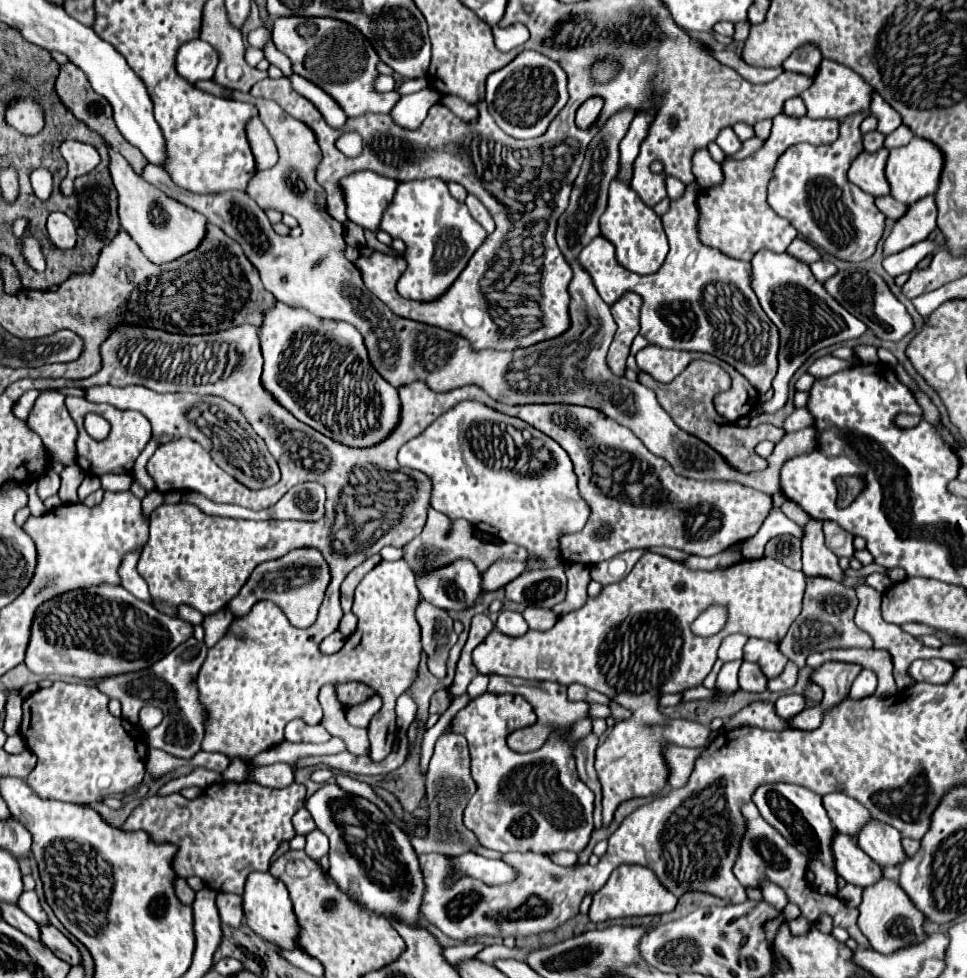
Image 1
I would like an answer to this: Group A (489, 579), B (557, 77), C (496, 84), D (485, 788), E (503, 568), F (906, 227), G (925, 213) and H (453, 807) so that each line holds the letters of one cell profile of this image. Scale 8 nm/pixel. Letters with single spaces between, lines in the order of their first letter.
A E
B C
D
F G
H

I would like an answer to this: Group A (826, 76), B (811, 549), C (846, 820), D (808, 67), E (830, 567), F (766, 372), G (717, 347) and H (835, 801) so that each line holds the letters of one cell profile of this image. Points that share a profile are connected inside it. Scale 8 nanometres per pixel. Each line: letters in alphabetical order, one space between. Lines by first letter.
A
B E
C H
D
F G

